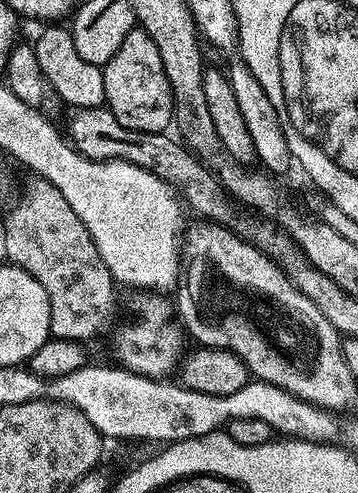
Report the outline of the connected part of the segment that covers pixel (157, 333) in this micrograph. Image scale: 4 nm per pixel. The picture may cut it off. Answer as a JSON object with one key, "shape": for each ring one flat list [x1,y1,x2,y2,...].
{"shape":[[137,293,133,299,133,316,125,319,113,331,113,351,117,354,116,362,126,371,134,371,137,375,145,375,148,379,164,380,166,377,178,370,183,356,186,354,185,339,186,332,175,314,172,302,165,300,166,296,161,293]]}

